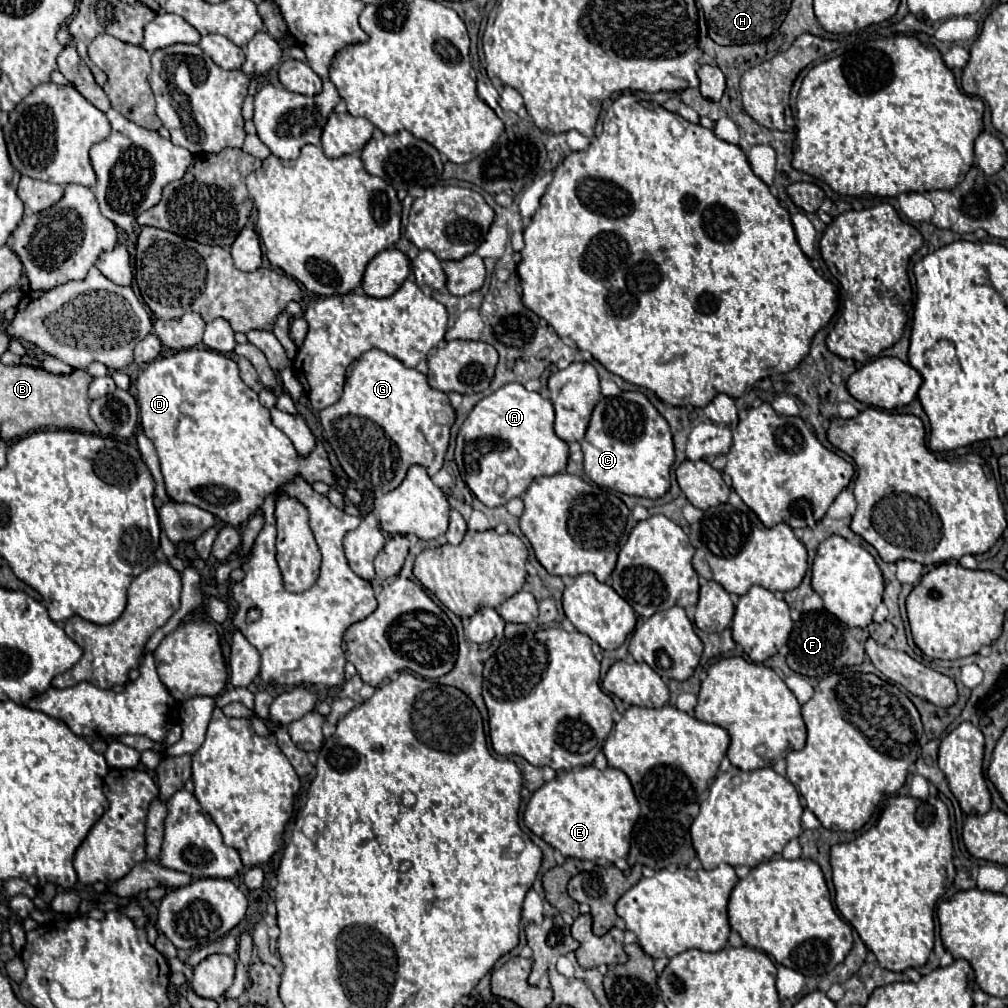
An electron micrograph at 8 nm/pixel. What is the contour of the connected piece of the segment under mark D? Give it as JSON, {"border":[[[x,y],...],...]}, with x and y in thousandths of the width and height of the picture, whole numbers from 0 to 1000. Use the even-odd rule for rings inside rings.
{"border":[[[191,344],[170,354],[158,354],[138,370],[134,386],[138,416],[142,420],[144,432],[156,445],[166,491],[176,499],[195,501],[211,509],[217,517],[233,523],[235,519],[243,519],[259,503],[267,489],[287,479],[293,471],[299,471],[307,479],[332,479],[320,441],[314,439],[307,453],[297,453],[287,434],[269,420],[269,412],[257,400],[255,390],[243,384],[239,378],[235,360],[223,352]]]}

